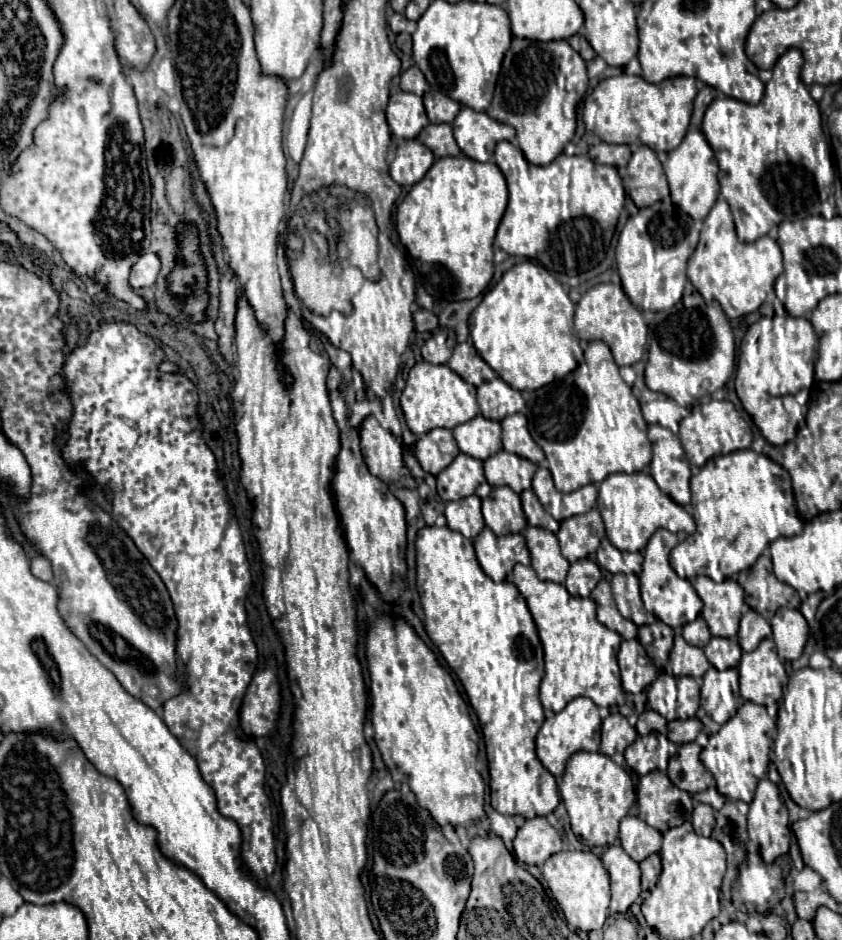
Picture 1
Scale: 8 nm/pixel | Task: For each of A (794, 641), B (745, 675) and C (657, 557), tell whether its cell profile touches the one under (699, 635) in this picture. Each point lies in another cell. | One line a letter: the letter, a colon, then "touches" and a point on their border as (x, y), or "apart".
A: apart
B: apart
C: touches (689, 622)

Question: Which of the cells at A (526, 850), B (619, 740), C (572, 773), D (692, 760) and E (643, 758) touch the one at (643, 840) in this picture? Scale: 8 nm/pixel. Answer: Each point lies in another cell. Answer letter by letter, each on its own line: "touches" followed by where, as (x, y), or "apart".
A: apart
B: apart
C: touches (618, 827)
D: apart
E: apart

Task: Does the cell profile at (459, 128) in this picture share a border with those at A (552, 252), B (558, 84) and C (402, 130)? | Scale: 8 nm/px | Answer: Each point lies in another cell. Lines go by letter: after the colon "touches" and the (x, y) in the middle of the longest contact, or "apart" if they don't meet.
A: touches (497, 143)
B: touches (501, 122)
C: apart

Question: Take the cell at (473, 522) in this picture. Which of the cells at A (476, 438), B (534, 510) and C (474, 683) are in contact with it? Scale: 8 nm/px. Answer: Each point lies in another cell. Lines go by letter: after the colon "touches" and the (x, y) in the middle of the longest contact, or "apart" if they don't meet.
A: apart
B: apart
C: touches (459, 532)

